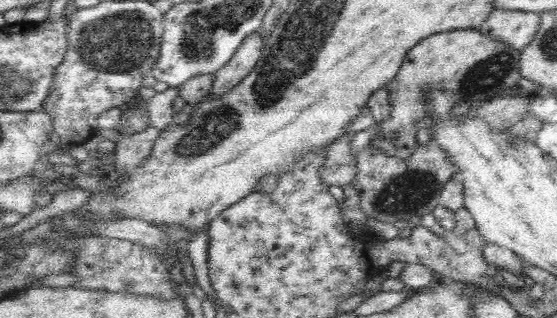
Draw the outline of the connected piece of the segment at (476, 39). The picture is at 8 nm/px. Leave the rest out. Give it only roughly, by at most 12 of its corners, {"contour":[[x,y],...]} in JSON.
{"contour":[[479,28],[431,35],[384,85],[368,147],[407,159],[429,93],[475,107],[521,77],[520,51]]}

